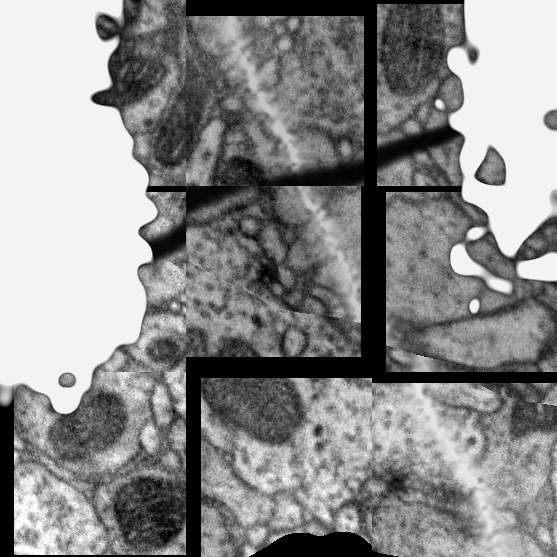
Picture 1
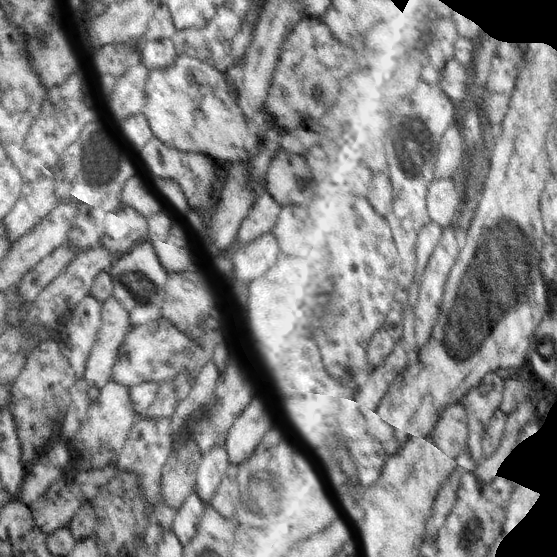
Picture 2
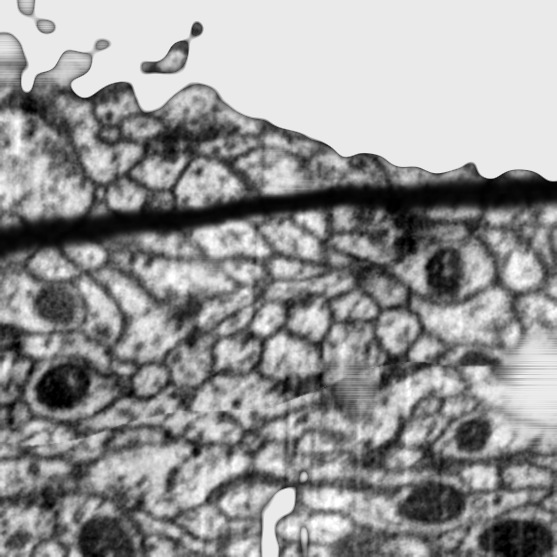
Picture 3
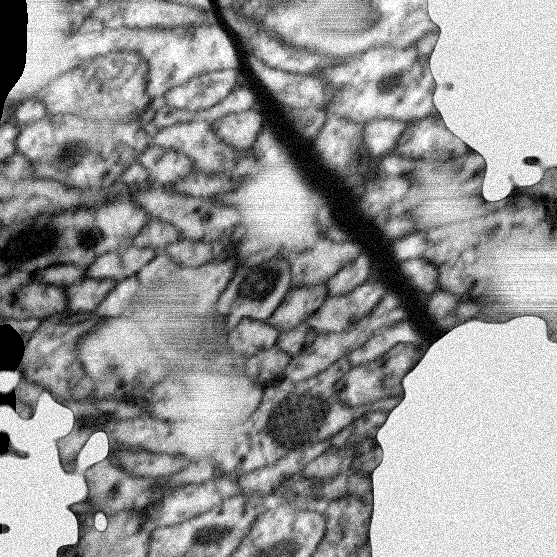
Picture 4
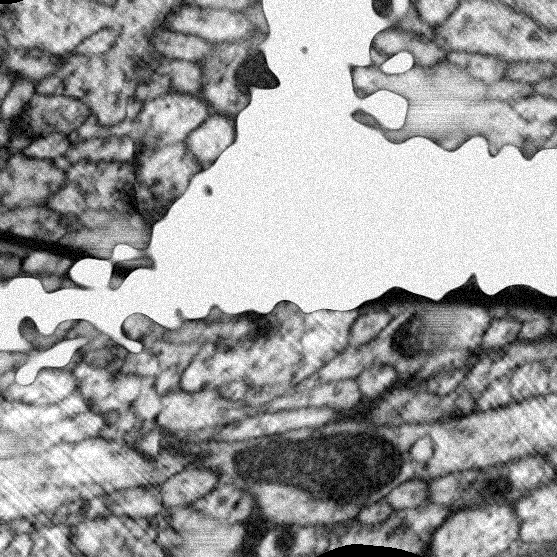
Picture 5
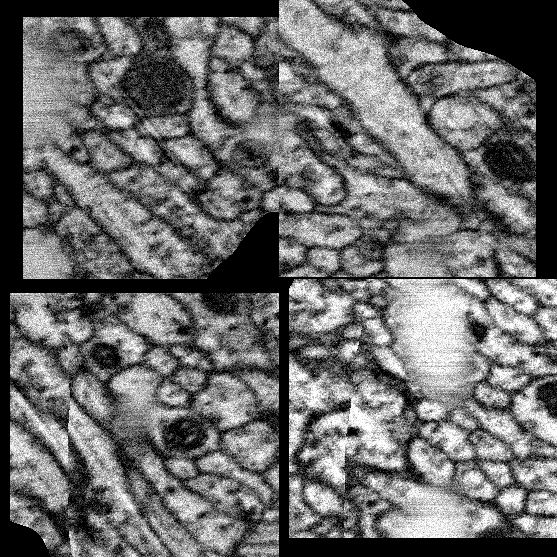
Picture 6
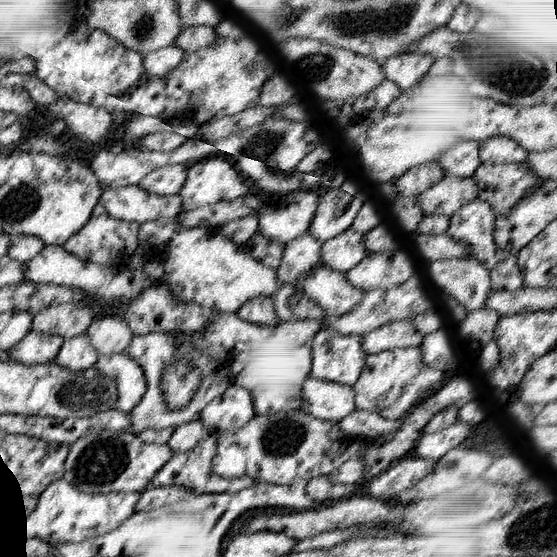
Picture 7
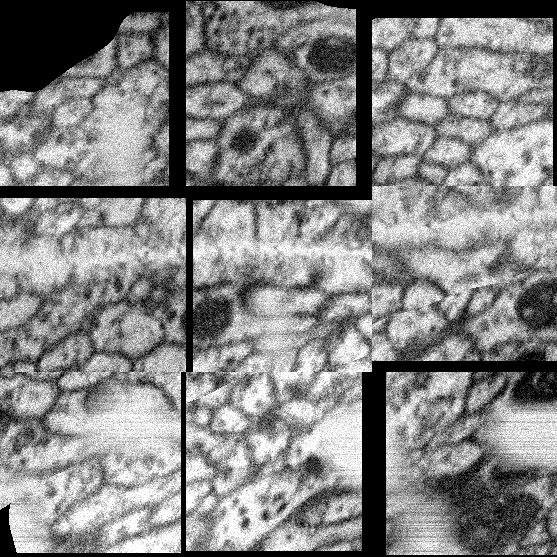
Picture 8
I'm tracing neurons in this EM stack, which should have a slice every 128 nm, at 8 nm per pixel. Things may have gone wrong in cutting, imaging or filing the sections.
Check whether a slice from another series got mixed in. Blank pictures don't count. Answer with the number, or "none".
1

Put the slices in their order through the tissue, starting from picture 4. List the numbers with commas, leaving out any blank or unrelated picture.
4, 6, 2, 5, 8, 3, 7

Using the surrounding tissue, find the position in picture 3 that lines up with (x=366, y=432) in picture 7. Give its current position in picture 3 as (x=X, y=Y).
(x=356, y=401)

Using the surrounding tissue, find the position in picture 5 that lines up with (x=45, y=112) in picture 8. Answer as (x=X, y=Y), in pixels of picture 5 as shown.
(x=75, y=39)

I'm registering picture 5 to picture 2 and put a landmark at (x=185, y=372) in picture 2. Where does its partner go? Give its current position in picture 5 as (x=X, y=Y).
(x=103, y=225)

